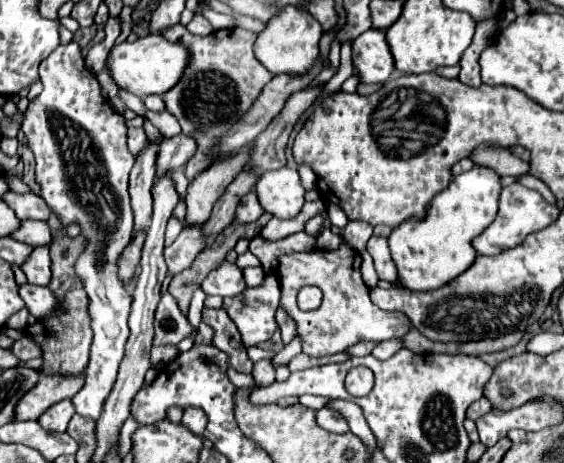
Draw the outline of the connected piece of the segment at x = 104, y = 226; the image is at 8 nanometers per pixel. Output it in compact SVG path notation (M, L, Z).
M78 43L60 45L48 59L44 59L44 63L40 65L40 81L44 85L44 91L28 105L22 131L36 157L36 183L40 185L40 197L44 197L44 201L52 207L52 211L64 225L80 223L82 235L88 239L88 247L76 263L76 275L84 281L84 289L90 297L88 309L92 319L94 343L86 367L86 383L72 397L72 403L78 415L96 421L96 417L100 417L100 409L104 407L104 397L108 397L112 385L116 383L118 365L124 357L124 345L128 341L128 313L132 297L118 279L116 259L132 237L128 175L134 165L134 155L126 147L126 125L122 115L110 105L106 97L102 97L100 83L96 81L96 75L90 69L86 69L84 55Z

